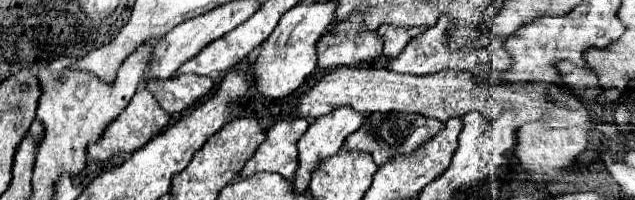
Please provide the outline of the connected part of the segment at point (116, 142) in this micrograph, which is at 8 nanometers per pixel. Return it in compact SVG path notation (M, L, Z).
M139 88L137 94L131 98L129 106L113 122L107 124L107 128L103 130L99 140L89 144L87 154L89 154L89 158L97 158L103 162L103 160L109 160L117 152L135 152L137 148L145 146L155 134L159 134L167 126L167 122L169 122L169 112L165 112L157 104L155 96L147 88Z

